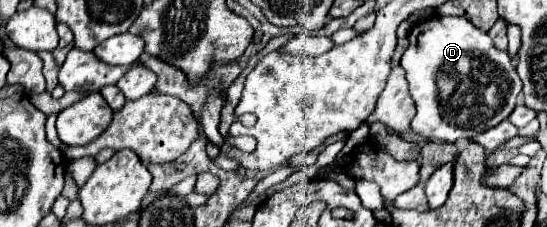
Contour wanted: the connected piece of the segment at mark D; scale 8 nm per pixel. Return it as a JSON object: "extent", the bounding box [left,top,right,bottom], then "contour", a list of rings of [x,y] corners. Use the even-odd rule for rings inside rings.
{"extent":[401,16,521,142],"contour":[[[435,16],[412,26],[401,68],[407,72],[409,90],[417,106],[411,128],[439,142],[473,138],[497,126],[511,114],[521,92],[509,54],[495,50],[491,38],[471,26],[467,18]],[[451,76],[455,80],[471,78],[473,86],[451,86]]]}

